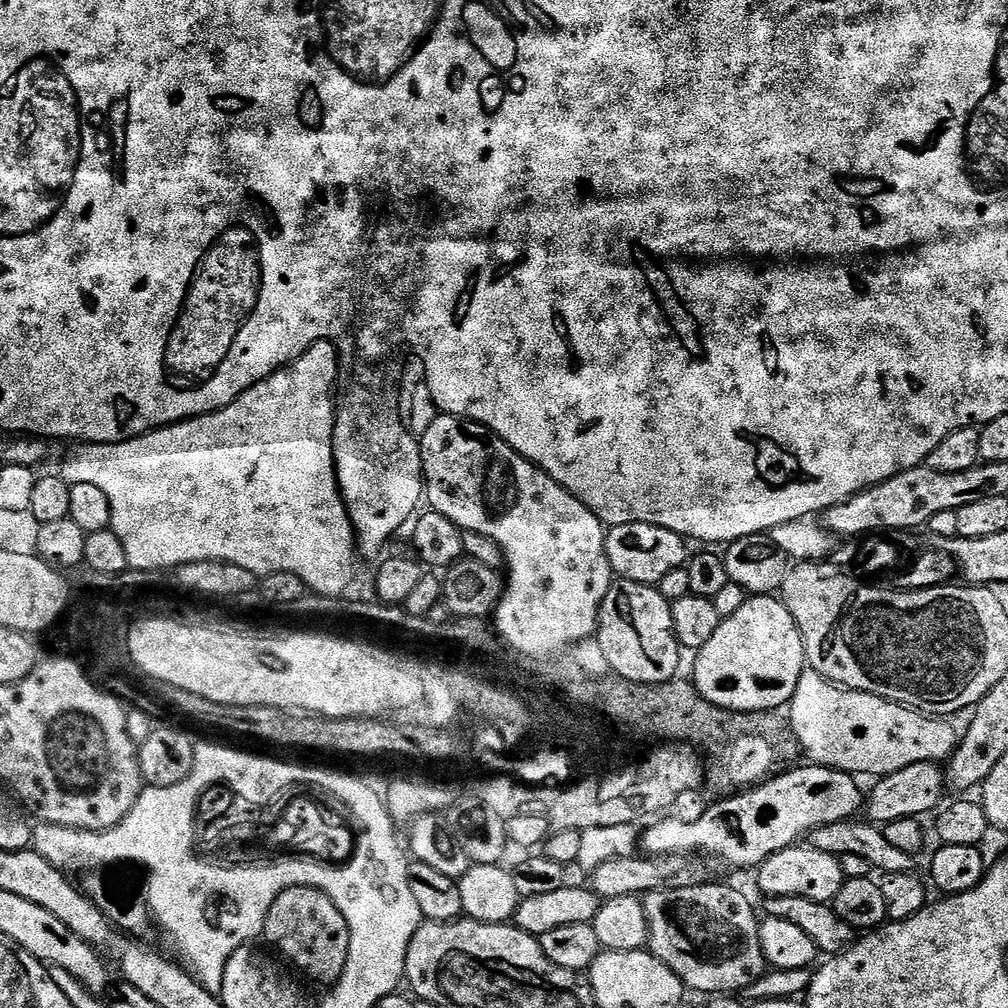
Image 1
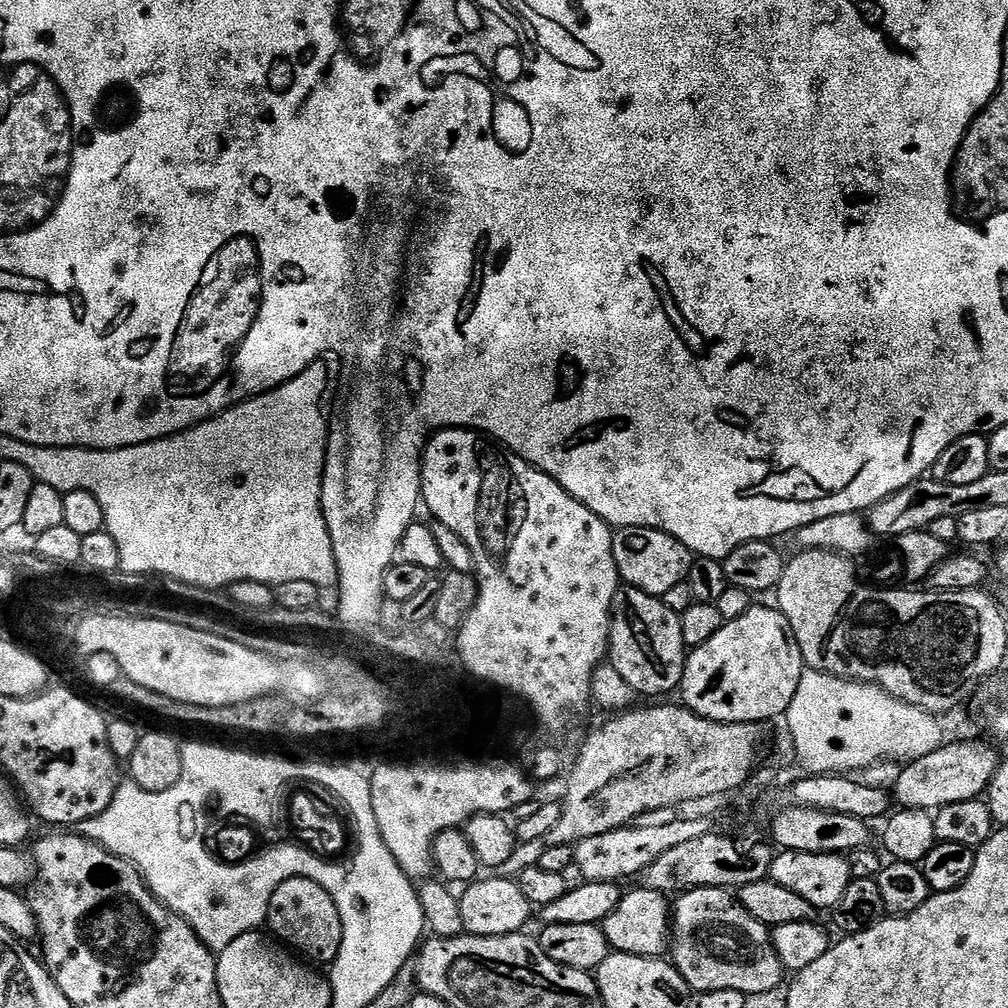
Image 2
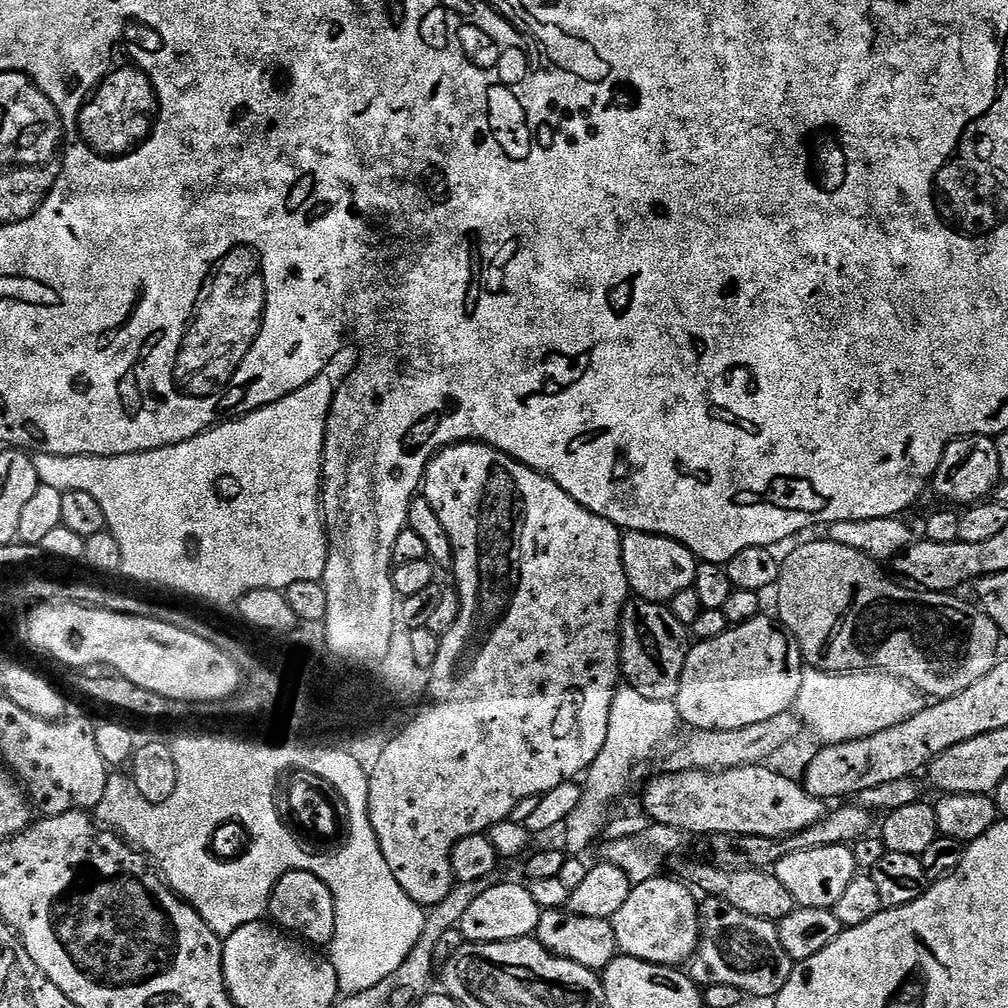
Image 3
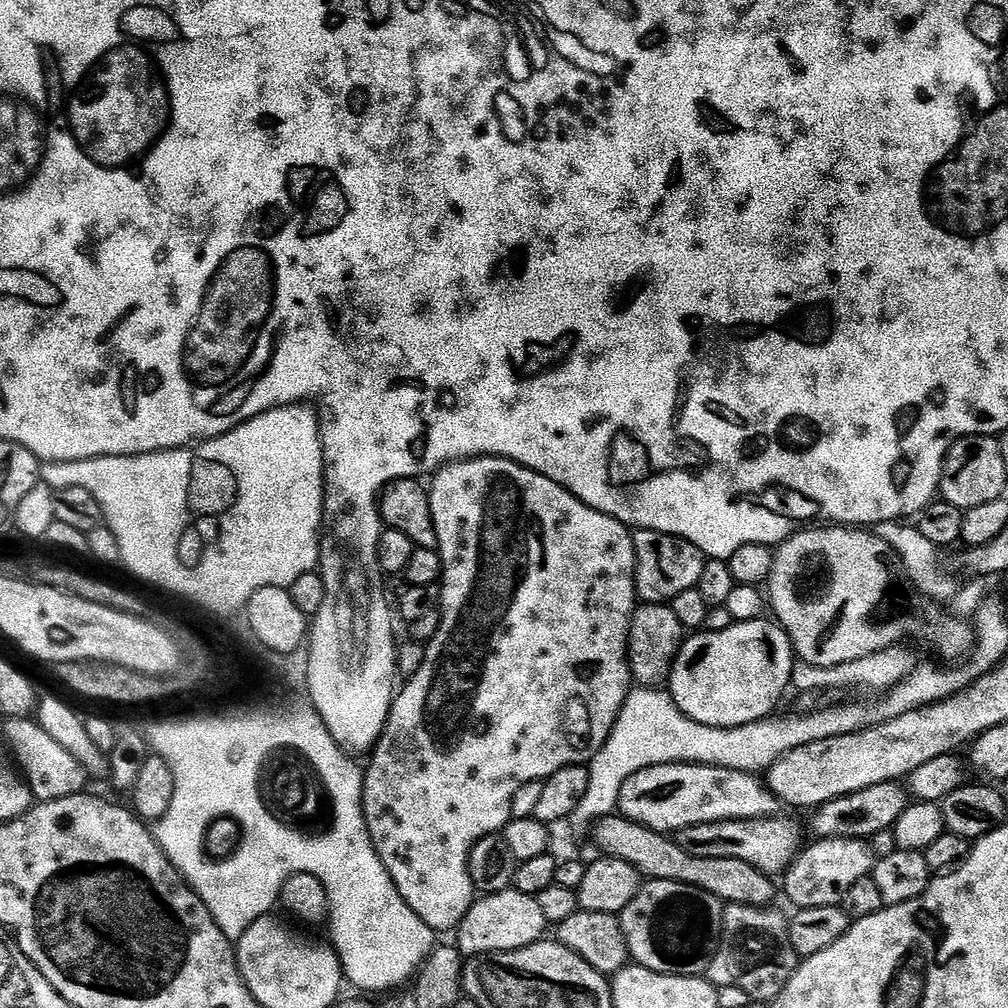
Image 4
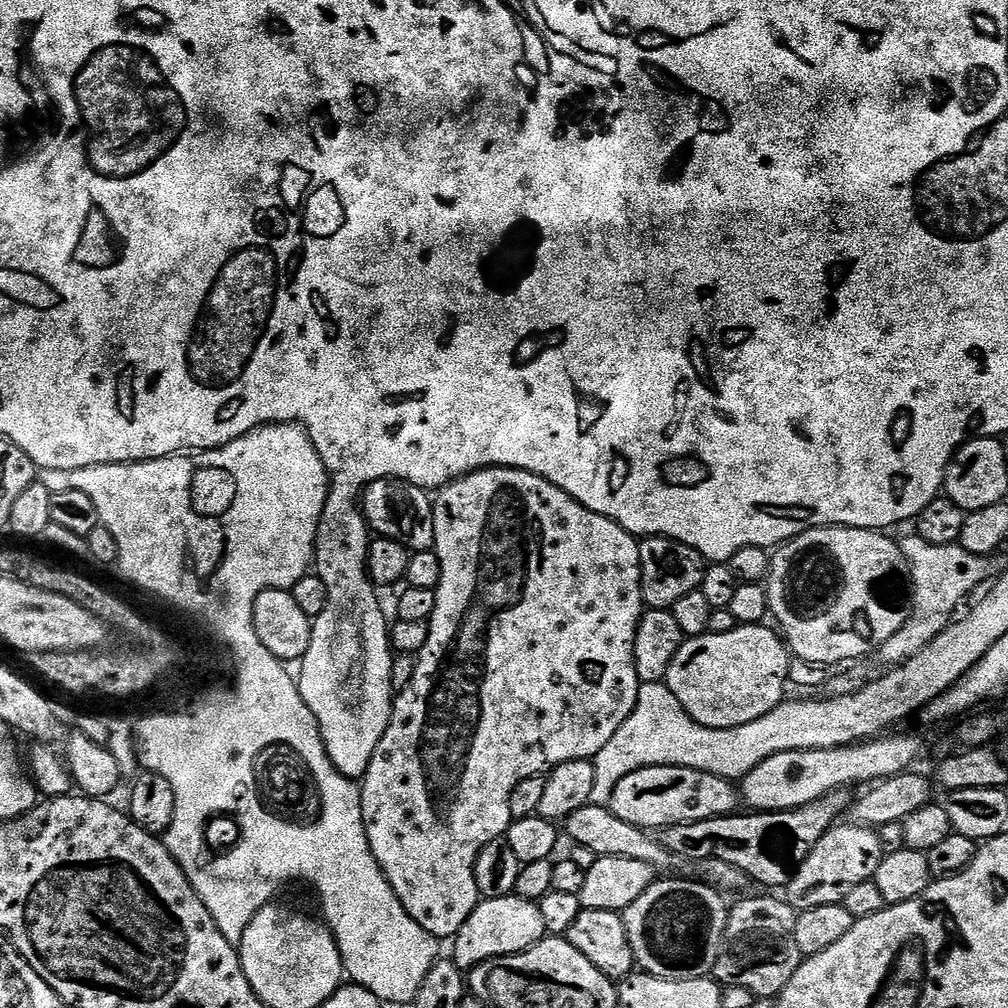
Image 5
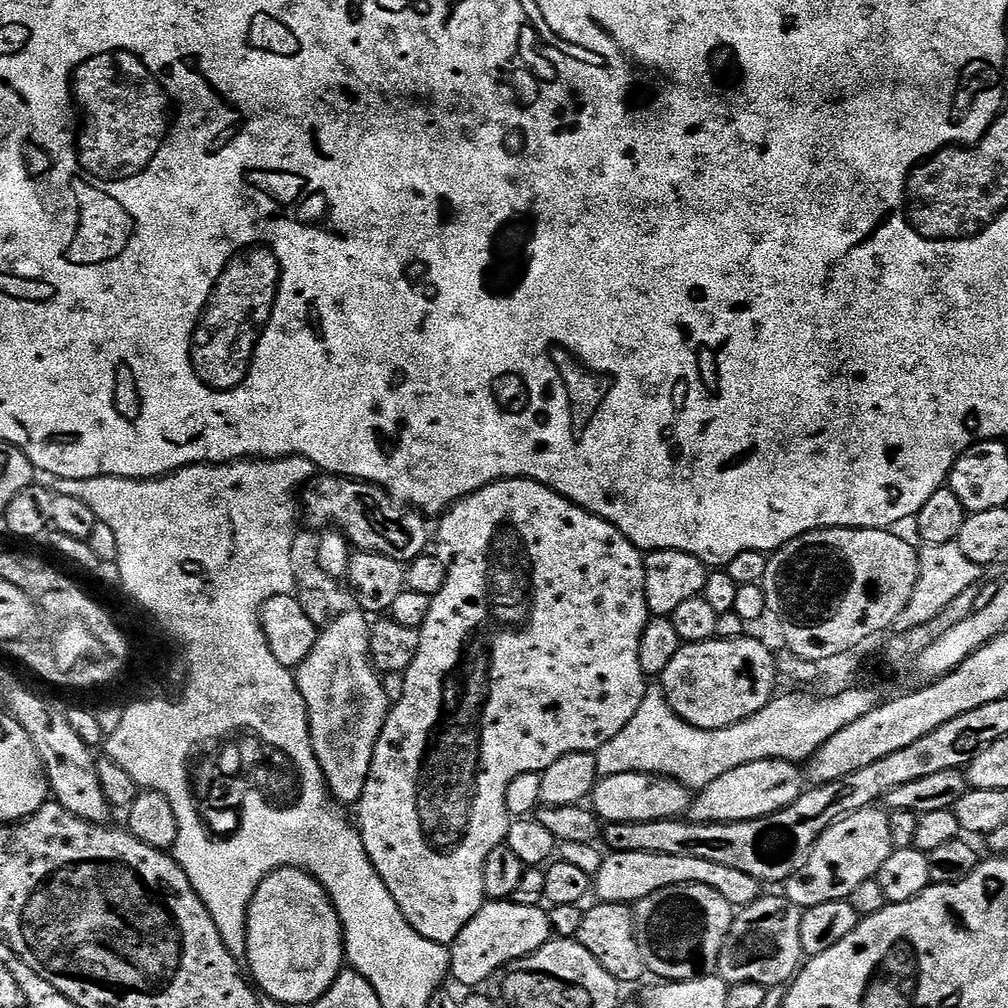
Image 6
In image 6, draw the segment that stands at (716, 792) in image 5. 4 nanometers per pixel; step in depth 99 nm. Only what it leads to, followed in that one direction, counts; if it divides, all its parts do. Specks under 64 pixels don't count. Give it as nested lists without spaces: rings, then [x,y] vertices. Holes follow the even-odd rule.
[[[627,772],[601,776],[590,797],[591,811],[609,824],[622,822],[654,822],[683,817],[692,807],[694,796],[685,784],[669,776],[652,776],[649,772]]]

